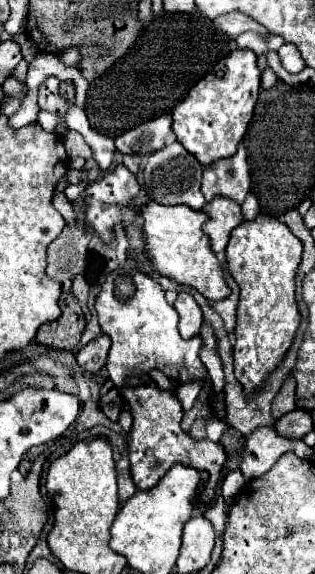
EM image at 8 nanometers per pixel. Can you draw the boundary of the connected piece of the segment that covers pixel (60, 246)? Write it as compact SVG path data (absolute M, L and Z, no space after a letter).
M65 227L47 249L47 275L59 283L73 281L73 277L85 269L89 241L91 237L83 227Z

